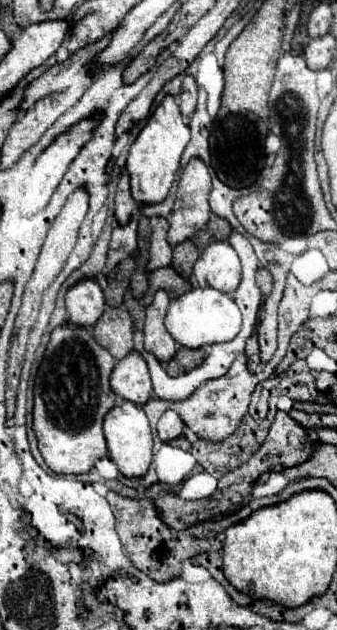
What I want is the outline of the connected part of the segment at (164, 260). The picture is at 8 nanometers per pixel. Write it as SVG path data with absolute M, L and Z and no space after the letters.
M157 218L155 226L153 226L153 234L151 234L151 248L149 248L149 270L157 270L163 266L171 264L171 252L173 248L167 242L167 230L169 230L169 222L165 218Z

